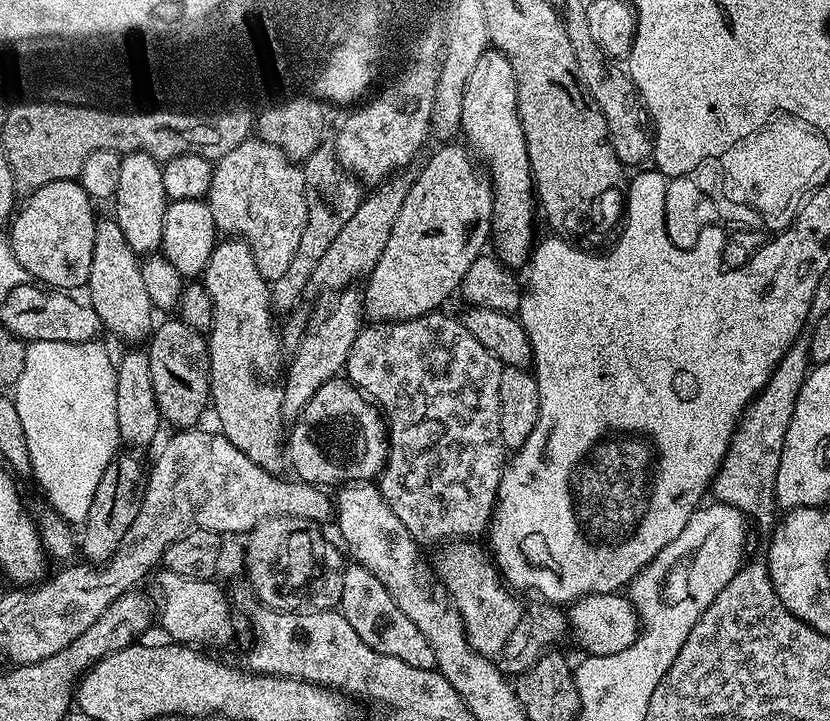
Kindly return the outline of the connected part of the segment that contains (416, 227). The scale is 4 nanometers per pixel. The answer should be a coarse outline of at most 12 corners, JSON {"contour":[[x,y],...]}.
{"contour":[[448,142],[415,173],[362,288],[369,321],[437,311],[494,232]]}

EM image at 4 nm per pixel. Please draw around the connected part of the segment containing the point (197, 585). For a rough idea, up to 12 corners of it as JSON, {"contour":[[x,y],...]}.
{"contour":[[164,570],[158,624],[185,646],[228,644],[232,604],[215,579]]}

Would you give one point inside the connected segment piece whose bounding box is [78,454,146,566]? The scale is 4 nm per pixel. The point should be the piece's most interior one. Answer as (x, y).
(119, 496)

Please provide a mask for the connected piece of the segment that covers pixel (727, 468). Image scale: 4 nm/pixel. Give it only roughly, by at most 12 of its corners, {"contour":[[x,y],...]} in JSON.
{"contour":[[795,340],[748,405],[710,485],[761,533],[810,371]]}

